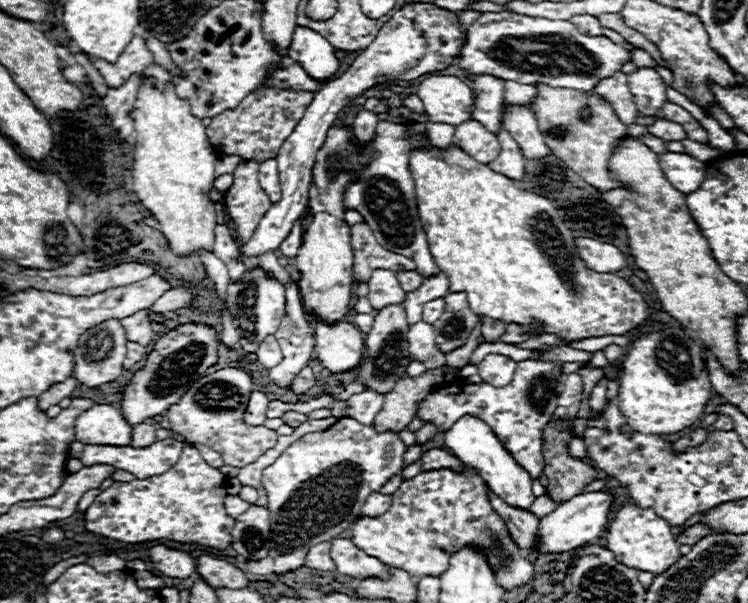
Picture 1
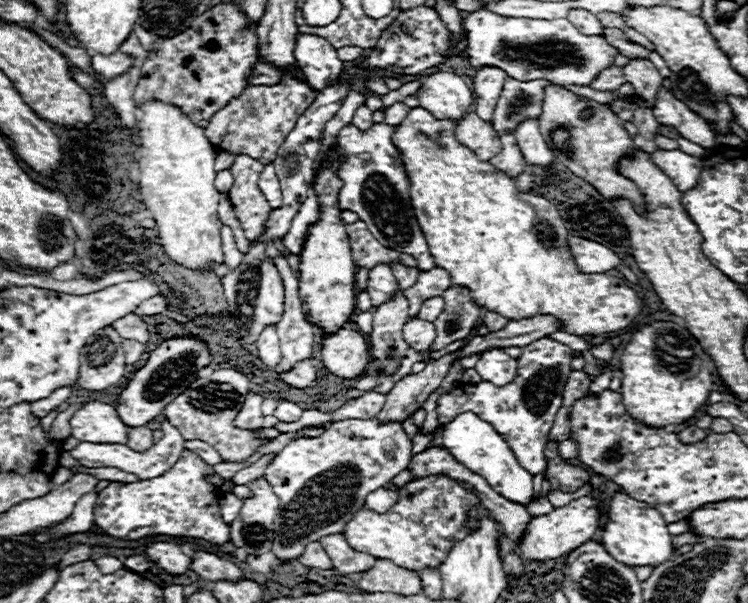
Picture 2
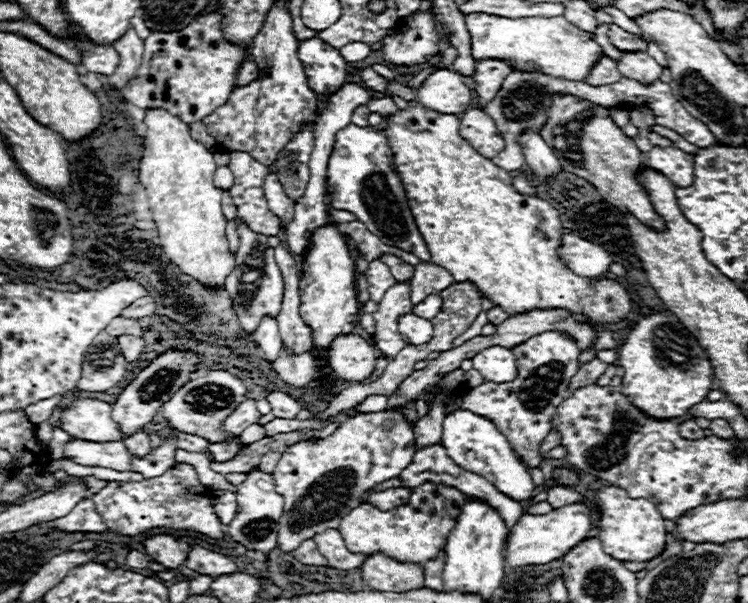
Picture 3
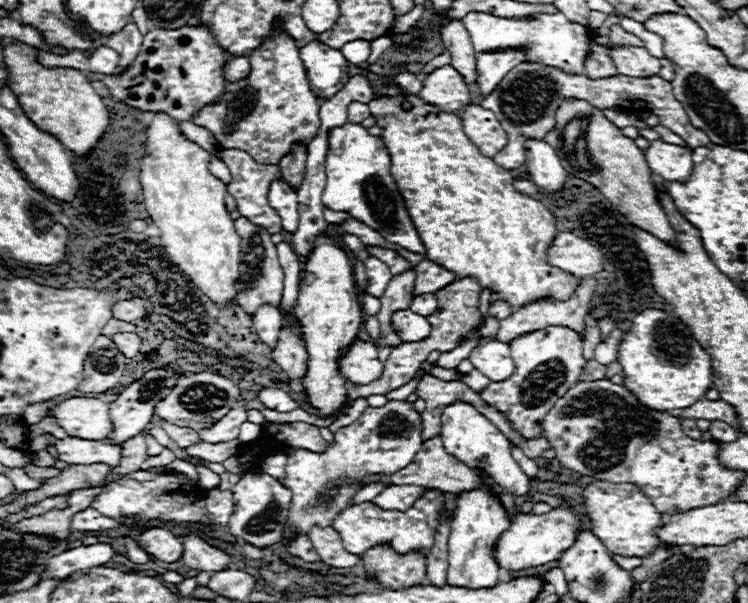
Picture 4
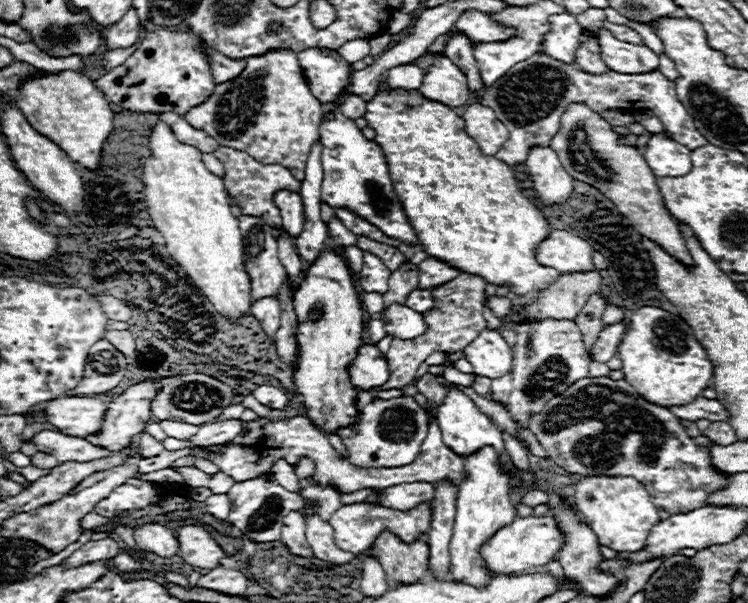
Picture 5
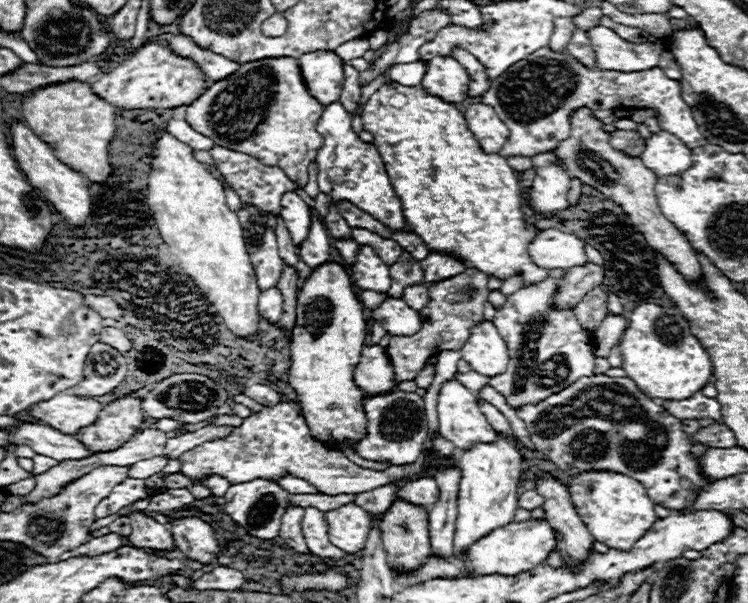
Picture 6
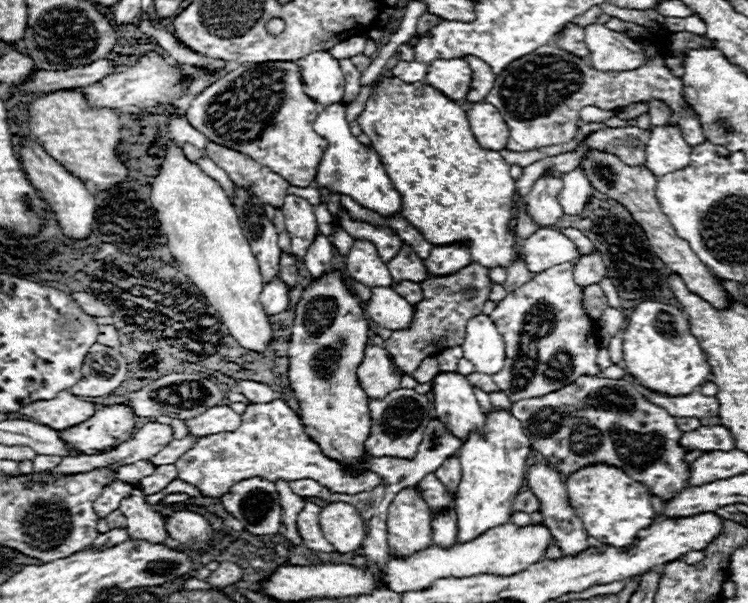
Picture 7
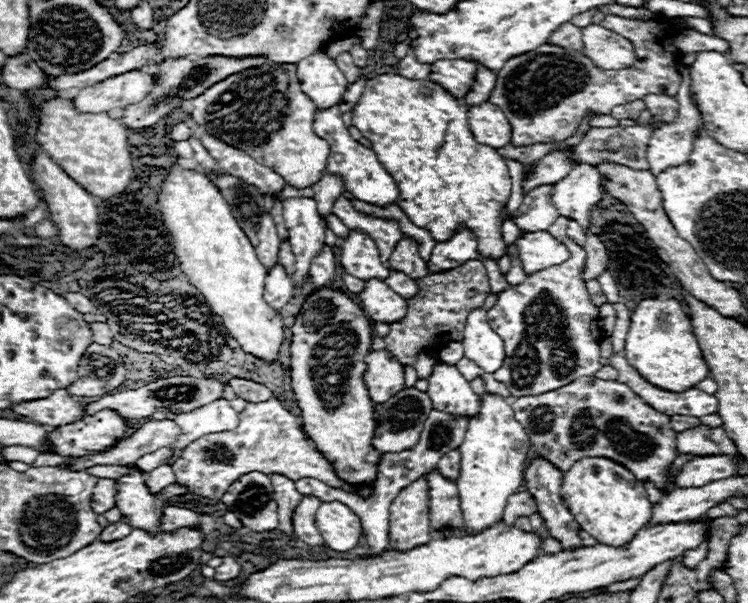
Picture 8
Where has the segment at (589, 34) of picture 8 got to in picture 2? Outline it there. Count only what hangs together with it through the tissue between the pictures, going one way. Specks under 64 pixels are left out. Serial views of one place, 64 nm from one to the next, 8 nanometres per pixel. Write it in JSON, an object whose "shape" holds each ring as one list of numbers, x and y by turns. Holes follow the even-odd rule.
{"shape":[[630,60,626,68,622,68,626,80,634,88,634,102,642,108,654,108,658,90,662,88,662,76,650,60]]}

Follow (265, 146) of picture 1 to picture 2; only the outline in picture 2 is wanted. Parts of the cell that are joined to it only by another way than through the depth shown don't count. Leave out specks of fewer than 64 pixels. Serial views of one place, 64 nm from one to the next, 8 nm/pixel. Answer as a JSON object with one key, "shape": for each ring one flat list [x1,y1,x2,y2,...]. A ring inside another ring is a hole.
{"shape":[[290,76,276,86,248,86,240,98,210,118,204,134,222,152,246,154,250,158,258,158,262,164,268,164,276,158,280,144,286,140,290,130,294,130,294,124,306,112,306,106,314,102,314,96,316,90,302,82,294,82]]}

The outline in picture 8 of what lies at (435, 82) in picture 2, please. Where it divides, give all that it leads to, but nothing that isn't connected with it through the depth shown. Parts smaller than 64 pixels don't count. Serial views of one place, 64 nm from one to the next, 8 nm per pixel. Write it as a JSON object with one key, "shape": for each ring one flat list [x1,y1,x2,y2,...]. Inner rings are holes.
{"shape":[[458,58,458,60,434,62,428,80,440,84,454,98,464,98,470,86,474,84,474,76,476,76,476,64,470,60]]}

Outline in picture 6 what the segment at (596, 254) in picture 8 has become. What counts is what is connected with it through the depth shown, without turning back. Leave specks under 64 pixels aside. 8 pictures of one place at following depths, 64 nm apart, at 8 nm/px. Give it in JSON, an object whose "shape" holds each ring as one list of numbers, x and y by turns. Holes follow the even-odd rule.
{"shape":[[596,264,578,266,566,272,566,276,558,284,558,292,554,296,554,306,558,310,564,308,576,308,580,300,596,286,602,286,604,280,604,268]]}

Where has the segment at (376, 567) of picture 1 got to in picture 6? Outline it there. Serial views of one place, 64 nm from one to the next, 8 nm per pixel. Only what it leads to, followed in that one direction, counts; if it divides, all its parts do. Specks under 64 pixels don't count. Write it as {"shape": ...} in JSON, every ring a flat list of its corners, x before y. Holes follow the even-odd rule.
{"shape":[[306,508,304,520,302,520,302,530,306,534,306,544,310,546,310,552,320,556,320,558,346,558,348,554,340,548,336,548,330,538,328,538,328,524,324,520,324,514,316,508]]}

